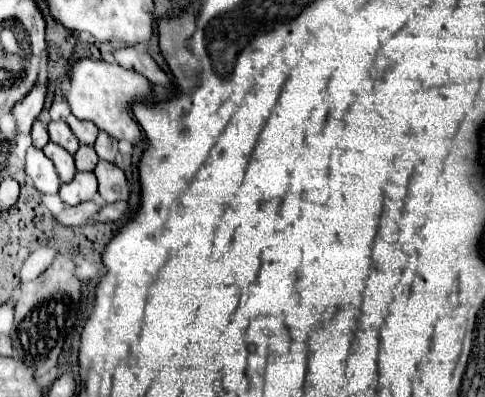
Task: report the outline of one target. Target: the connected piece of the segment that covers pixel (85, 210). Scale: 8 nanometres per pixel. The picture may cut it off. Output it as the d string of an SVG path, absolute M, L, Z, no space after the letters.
M87 201L87 203L75 205L75 207L65 207L59 215L55 215L55 221L63 223L63 225L83 225L83 223L91 221L97 211L99 211L99 205L93 201Z

